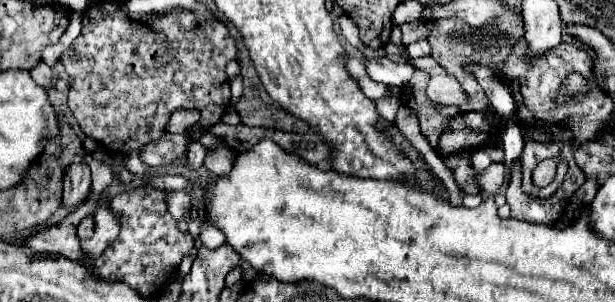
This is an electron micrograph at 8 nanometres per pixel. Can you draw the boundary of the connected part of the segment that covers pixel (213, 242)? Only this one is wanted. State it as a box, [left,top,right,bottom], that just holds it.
[199,220,225,250]

